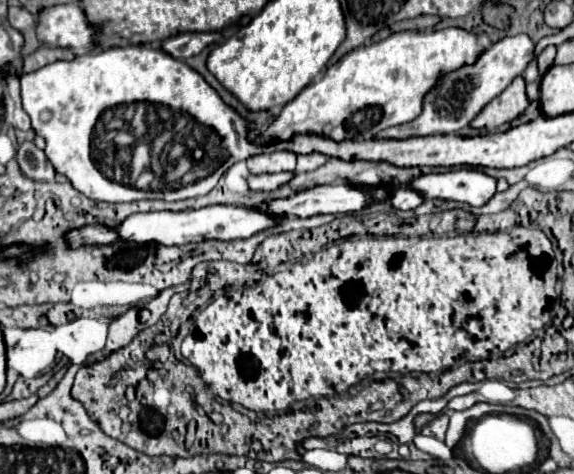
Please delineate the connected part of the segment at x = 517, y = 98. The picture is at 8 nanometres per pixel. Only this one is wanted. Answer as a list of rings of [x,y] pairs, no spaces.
[[[515,77],[513,83],[495,97],[489,105],[483,107],[483,111],[473,119],[471,127],[475,129],[495,129],[503,123],[513,121],[517,115],[521,115],[529,105],[527,93],[525,93],[525,81],[523,77]]]

